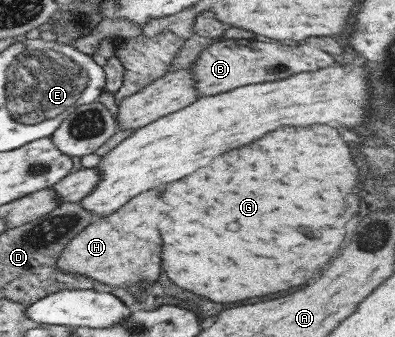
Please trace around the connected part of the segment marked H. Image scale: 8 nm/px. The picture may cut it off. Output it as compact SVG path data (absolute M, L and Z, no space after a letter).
M161 188L141 192L113 213L96 218L65 244L56 261L57 269L89 277L112 288L137 284L145 290L149 285L147 282L153 282L157 274L161 274L161 238L157 236L157 220L163 218L167 210L159 200L161 192Z

